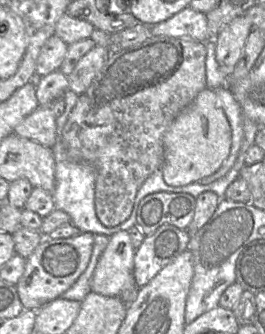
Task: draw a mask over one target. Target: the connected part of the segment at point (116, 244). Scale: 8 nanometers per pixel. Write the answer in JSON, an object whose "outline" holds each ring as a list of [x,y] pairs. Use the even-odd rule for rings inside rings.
{"outline":[[[119,231],[109,237],[93,272],[91,292],[103,296],[120,297],[126,289],[136,285],[134,252],[128,231]]]}

